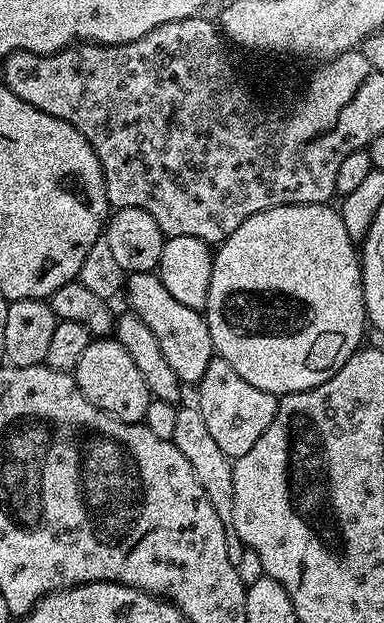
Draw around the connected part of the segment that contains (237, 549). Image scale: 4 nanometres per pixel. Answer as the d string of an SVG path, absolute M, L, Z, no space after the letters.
M198 405L178 407L171 441L185 456L185 460L189 460L189 465L193 468L193 476L197 476L197 484L205 488L205 496L209 496L209 504L213 504L217 516L221 516L221 524L225 526L225 548L229 552L229 560L233 563L239 562L245 547L235 529L230 526L233 520L233 462L225 456L225 452L221 452L221 448L217 448Z

